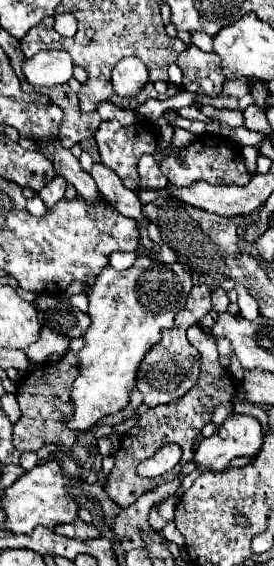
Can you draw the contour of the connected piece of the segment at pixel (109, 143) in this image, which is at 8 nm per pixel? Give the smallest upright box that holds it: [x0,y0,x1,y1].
[94,119,158,191]

